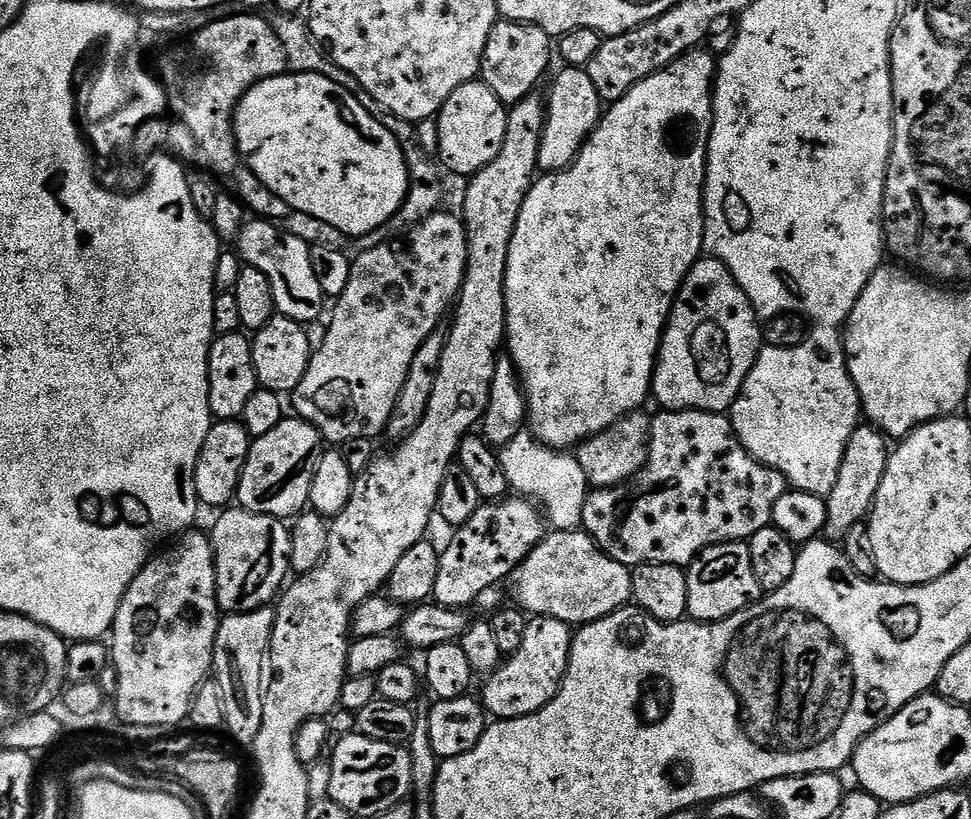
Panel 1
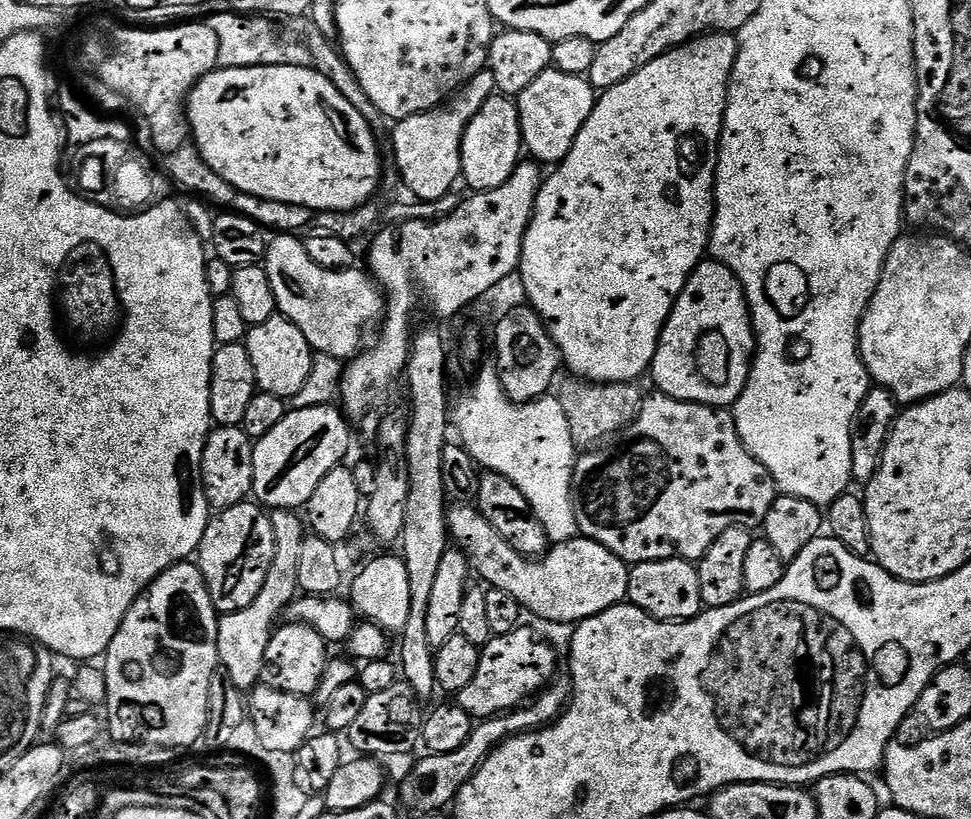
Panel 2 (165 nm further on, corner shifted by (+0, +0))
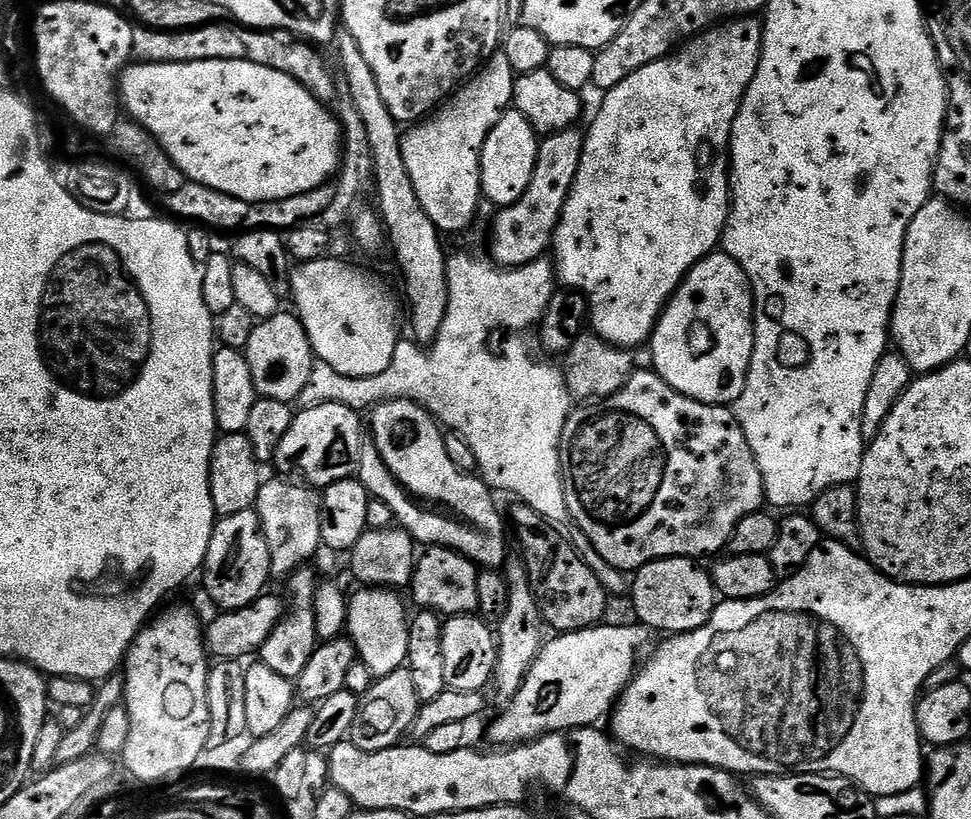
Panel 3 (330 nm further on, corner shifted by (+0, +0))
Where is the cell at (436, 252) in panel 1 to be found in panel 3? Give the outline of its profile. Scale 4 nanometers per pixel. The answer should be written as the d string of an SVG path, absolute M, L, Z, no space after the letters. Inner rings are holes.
M573 126L545 135L540 142L538 158L534 166L534 178L526 186L526 194L517 204L499 209L492 224L491 259L501 268L517 268L541 259L552 247L552 235L560 221L566 198L574 186L578 174L578 162L582 158L584 132Z

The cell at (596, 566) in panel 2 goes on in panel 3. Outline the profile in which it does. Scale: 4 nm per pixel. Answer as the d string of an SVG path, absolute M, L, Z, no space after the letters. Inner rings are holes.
M383 400L371 409L368 418L372 440L376 443L377 454L380 455L379 458L368 446L363 447L360 452L358 478L369 495L373 499L386 502L397 525L410 533L417 545L453 548L481 569L503 569L510 553L508 540L504 537L506 520L505 517L504 520L500 517L500 512L496 509L497 497L479 475L458 470L458 466L450 462L450 454L446 454L444 445L445 433L438 427L436 417L414 400Z

